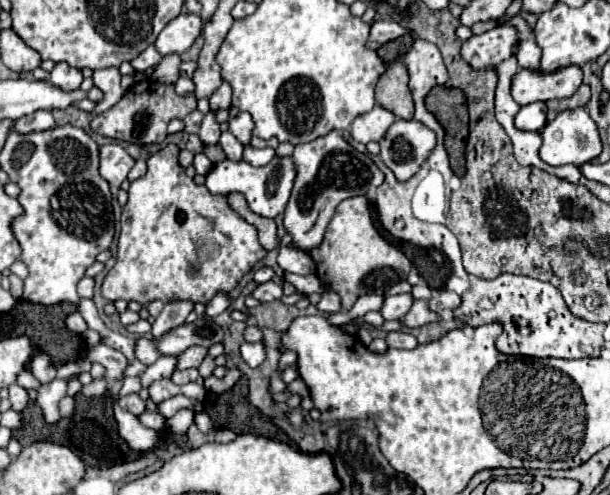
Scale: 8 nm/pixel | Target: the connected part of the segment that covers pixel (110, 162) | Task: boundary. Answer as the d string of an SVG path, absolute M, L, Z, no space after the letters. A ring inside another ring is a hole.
M106 144L100 146L100 176L110 184L110 186L120 186L130 168L134 166L134 158L118 144Z

